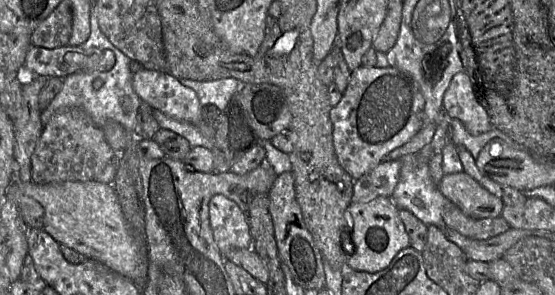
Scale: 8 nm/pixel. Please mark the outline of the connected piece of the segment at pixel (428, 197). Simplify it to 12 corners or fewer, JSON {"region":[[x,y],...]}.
{"region":[[418,153],[403,156],[390,199],[463,251],[472,239],[449,228],[450,200]]}

